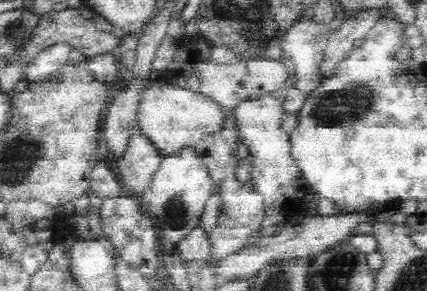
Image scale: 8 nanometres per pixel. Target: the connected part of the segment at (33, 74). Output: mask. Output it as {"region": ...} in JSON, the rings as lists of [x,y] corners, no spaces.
{"region":[[[66,43],[46,48],[28,63],[26,74],[30,82],[44,82],[61,66],[69,63],[69,54],[73,49]]]}

